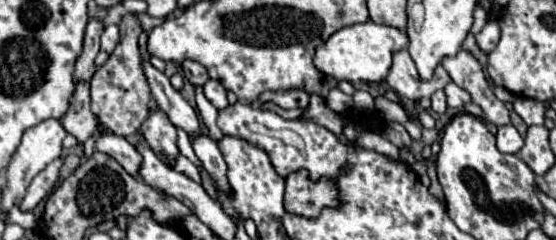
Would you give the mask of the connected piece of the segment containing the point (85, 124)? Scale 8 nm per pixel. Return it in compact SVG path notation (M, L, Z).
M81 83L75 89L75 101L69 105L65 117L61 119L63 129L77 139L77 143L85 143L97 131L97 117L93 117L89 109L89 83Z

